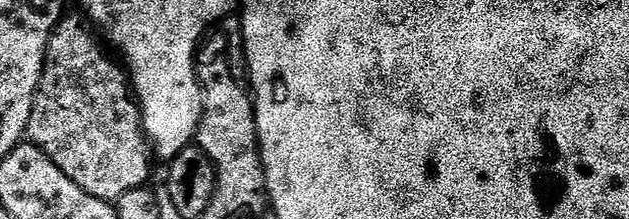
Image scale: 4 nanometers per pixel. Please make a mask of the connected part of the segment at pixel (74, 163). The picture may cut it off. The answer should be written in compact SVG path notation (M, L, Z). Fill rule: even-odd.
M63 16L50 36L46 66L38 84L38 94L34 96L28 137L50 156L56 167L70 176L76 187L96 195L96 199L116 203L120 195L141 189L149 182L146 180L150 177L152 146L142 125L142 108L123 66L102 50L101 43L94 38L95 30L81 16L70 16Z

